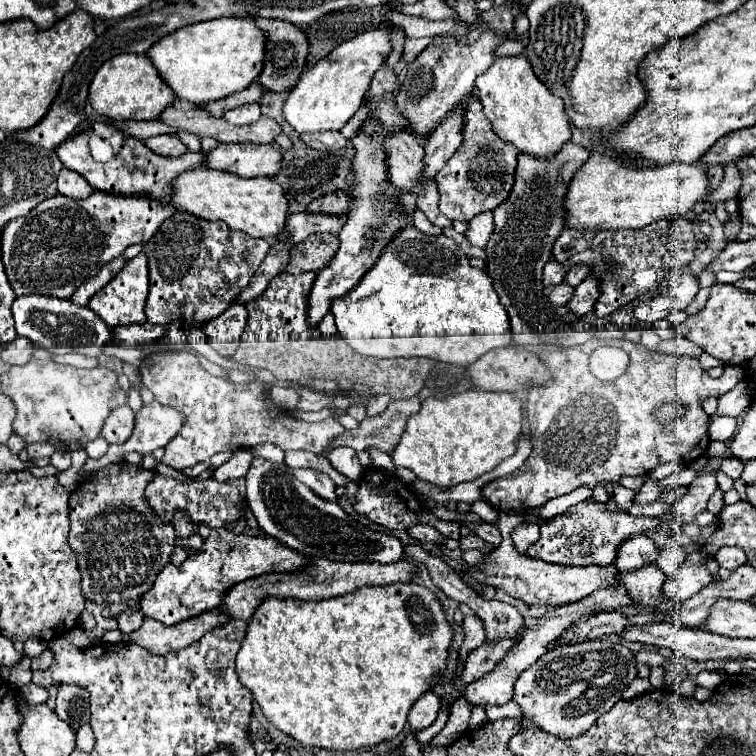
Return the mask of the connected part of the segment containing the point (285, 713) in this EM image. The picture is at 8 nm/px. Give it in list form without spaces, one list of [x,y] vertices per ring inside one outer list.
[[[406,582],[406,584],[386,584],[386,586],[364,586],[348,596],[336,596],[336,600],[264,600],[256,612],[252,614],[248,622],[248,632],[242,642],[242,648],[236,656],[236,672],[240,676],[240,682],[250,688],[254,694],[254,700],[260,704],[262,714],[268,718],[270,724],[280,728],[284,734],[292,736],[304,746],[318,746],[324,750],[336,750],[336,752],[346,752],[346,750],[358,750],[364,746],[374,746],[384,740],[396,738],[404,726],[406,726],[406,716],[412,708],[412,704],[426,694],[430,688],[436,686],[438,676],[446,670],[446,660],[448,660],[448,650],[454,640],[454,630],[450,622],[446,620],[444,608],[438,602],[436,594],[420,584]]]

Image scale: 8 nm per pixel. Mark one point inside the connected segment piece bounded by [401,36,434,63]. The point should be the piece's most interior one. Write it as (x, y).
(413, 47)

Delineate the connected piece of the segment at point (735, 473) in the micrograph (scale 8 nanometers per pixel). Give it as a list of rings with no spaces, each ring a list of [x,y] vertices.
[[[732,456],[732,458],[724,458],[720,470],[722,470],[724,474],[728,474],[732,480],[736,480],[736,478],[740,478],[740,474],[742,474],[742,470],[744,470],[744,462],[742,462],[742,460],[736,460],[734,456]]]

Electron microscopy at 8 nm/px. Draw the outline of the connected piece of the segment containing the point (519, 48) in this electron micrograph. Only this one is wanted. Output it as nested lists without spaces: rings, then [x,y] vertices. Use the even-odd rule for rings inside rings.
[[[506,40],[504,44],[500,44],[500,48],[496,48],[494,52],[494,58],[502,58],[502,56],[518,56],[524,52],[524,46],[522,42],[518,40]]]

